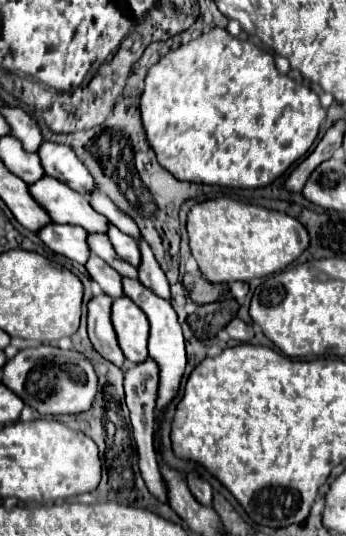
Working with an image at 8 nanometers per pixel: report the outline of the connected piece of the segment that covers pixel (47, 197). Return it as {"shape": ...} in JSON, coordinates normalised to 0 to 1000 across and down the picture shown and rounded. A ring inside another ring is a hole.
{"shape":[[[124,328],[124,336],[113,336],[113,343],[90,343],[84,354],[95,369],[142,396],[153,414],[211,418],[211,422],[228,418],[251,425],[251,433],[263,437],[275,433],[309,437],[315,410],[286,396],[275,396],[257,373],[228,358],[217,358],[211,351],[199,351],[194,343],[147,328]]]}

